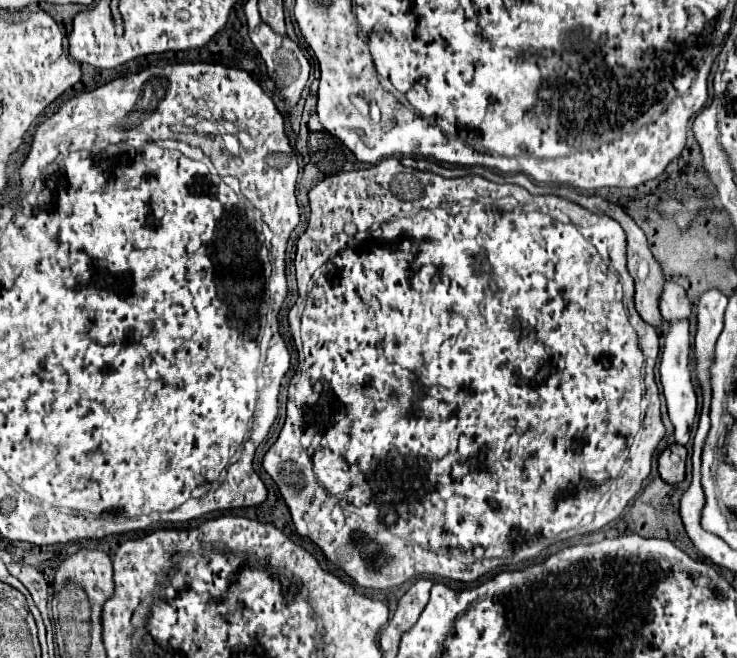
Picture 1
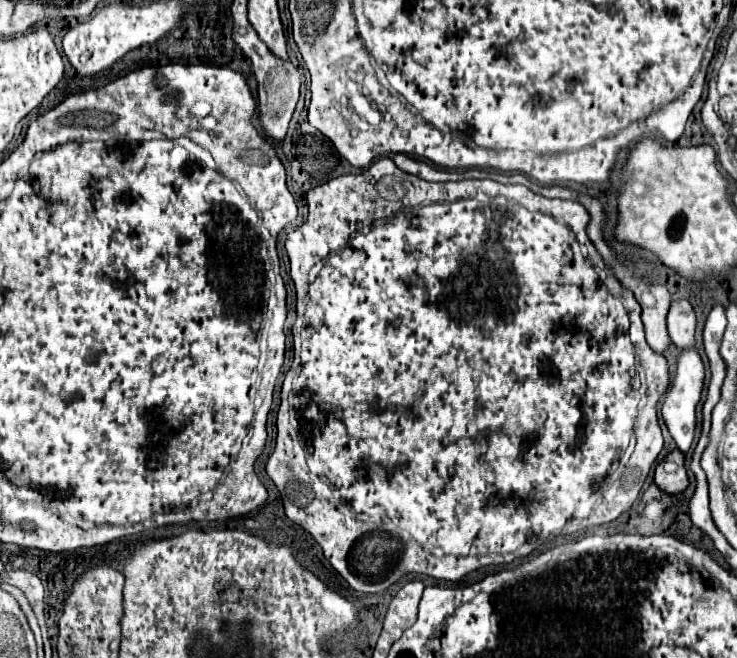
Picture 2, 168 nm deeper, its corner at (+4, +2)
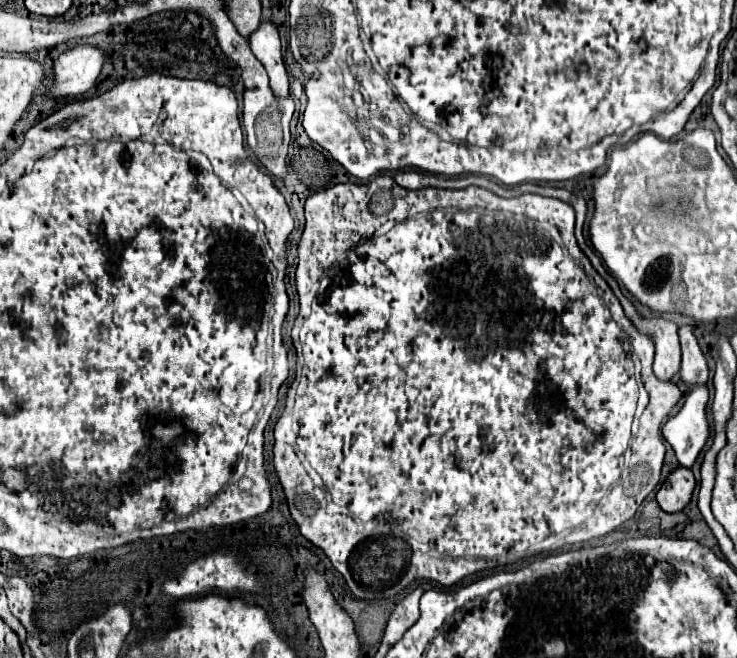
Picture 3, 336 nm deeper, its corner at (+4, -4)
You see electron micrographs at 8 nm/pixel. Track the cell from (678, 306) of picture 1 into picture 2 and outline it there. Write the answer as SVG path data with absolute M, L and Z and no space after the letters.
M673 300L667 316L667 328L673 344L683 348L695 348L695 312L687 300Z

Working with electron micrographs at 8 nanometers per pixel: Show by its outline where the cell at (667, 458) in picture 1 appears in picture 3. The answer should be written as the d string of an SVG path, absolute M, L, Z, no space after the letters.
M679 466L667 476L663 486L659 488L657 502L665 512L679 512L689 504L693 488L695 488L693 472L689 468Z

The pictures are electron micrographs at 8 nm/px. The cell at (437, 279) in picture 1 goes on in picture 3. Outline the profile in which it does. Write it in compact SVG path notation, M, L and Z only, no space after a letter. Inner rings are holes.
M377 176L369 184L350 182L335 184L335 186L327 188L325 192L321 190L321 192L309 196L307 202L305 202L305 218L307 218L307 224L305 224L305 230L301 234L301 240L297 242L297 260L299 262L297 262L295 270L295 284L299 302L301 302L301 312L299 312L291 331L299 368L297 368L297 378L289 388L291 394L287 394L287 398L291 398L291 402L295 402L295 422L291 418L291 412L287 412L287 408L285 408L285 412L281 414L281 418L275 424L273 466L275 466L275 472L277 472L279 482L283 486L291 518L295 520L299 532L309 542L313 542L317 548L321 548L327 554L327 558L331 560L335 570L339 570L343 574L349 590L357 598L363 598L363 600L389 598L389 596L395 596L397 592L401 592L409 582L413 582L417 578L435 580L435 582L439 582L443 586L453 586L455 582L459 582L461 578L465 578L465 576L469 576L473 572L495 568L499 564L513 564L513 562L517 562L521 558L527 558L527 556L543 558L554 552L563 553L589 546L591 538L605 536L611 530L615 530L617 526L621 526L623 522L627 522L629 518L633 518L633 514L641 506L641 500L645 500L659 482L659 474L661 474L661 466L663 466L663 458L665 458L665 444L663 444L663 438L661 438L661 426L669 418L669 412L673 410L673 406L679 402L681 390L673 382L663 382L663 380L655 378L655 374L651 370L651 364L653 364L651 336L649 334L639 334L639 330L635 330L635 326L627 320L627 316L625 316L617 297L605 280L593 268L585 254L579 250L579 244L577 244L574 234L575 210L573 210L571 204L555 200L555 198L545 198L545 196L539 196L539 194L523 194L523 196L517 196L517 198L501 198L501 196L497 196L497 194L485 190L485 188L479 188L479 186L469 186L469 188L463 188L463 190L439 190L439 188L407 190L407 188L401 188L399 184L395 184L391 176ZM367 192L371 192L371 200L367 200ZM357 202L359 202L359 208L357 208ZM357 210L359 210L359 216L355 216ZM376 214L377 217L385 216L385 223L383 223L383 218L375 218ZM525 218L529 218L529 220L525 220ZM357 224L359 224L359 246L355 246ZM347 248L351 248L351 250L347 250ZM565 248L568 252L565 252ZM345 250L347 250L347 254L343 254ZM341 254L343 254L343 258L339 258ZM337 258L339 258L339 262L335 262ZM333 262L335 262L335 266L331 266ZM329 266L331 266L331 270L327 270ZM323 270L327 270L327 274L323 274ZM321 274L323 274L323 278L321 278ZM591 276L604 294L601 294L601 290L591 282ZM317 288L319 288L319 294L317 294ZM313 302L315 302L315 306L311 306ZM609 308L611 308L611 312L609 312ZM615 322L619 326L615 326ZM293 424L295 424L295 428L293 428ZM619 474L621 474L621 478L619 478ZM329 500L333 504L327 504ZM551 536L555 536L555 542L547 544L547 538L551 538ZM535 554L537 555L535 556Z

